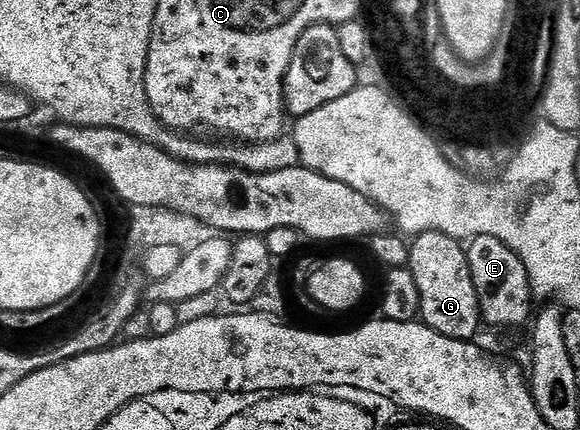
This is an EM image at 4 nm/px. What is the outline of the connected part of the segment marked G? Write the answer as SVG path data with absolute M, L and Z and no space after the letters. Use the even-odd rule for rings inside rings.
M424 232L417 235L409 243L410 261L408 268L416 280L416 288L420 288L420 315L421 321L431 326L436 332L440 332L449 338L455 338L461 342L474 340L483 325L480 304L476 284L472 284L472 272L468 268L466 259L466 246L459 239L452 236L444 236L440 232Z

